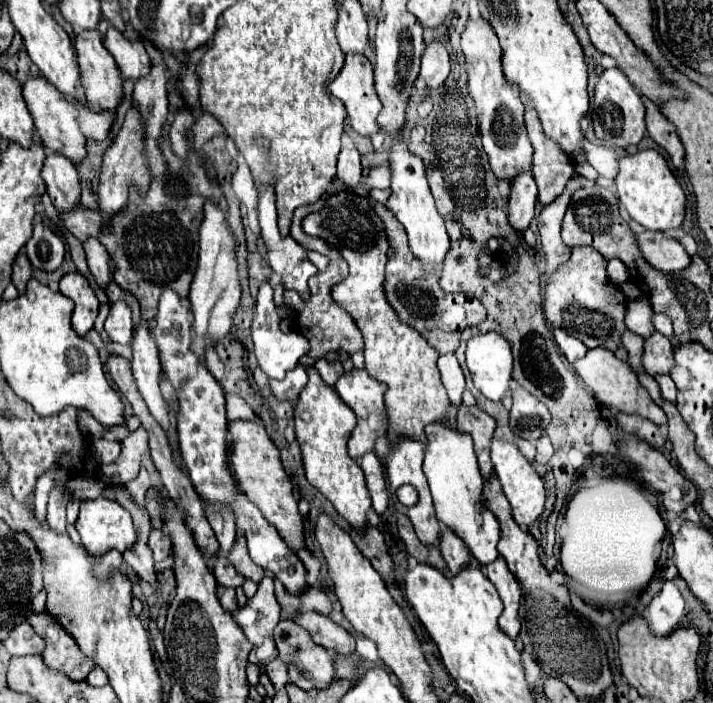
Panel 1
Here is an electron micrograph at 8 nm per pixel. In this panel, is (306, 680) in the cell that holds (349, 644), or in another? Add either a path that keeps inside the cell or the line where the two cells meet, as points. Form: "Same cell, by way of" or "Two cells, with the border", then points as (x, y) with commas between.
Two cells, with the border (306, 629), (306, 632), (310, 633), (310, 636), (313, 638), (313, 641), (317, 643), (317, 645), (325, 647), (325, 649), (328, 649), (335, 655)

